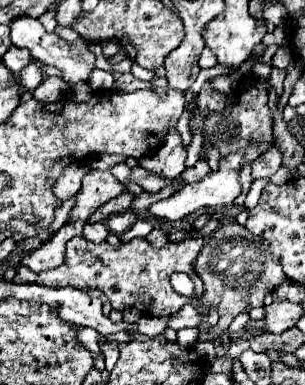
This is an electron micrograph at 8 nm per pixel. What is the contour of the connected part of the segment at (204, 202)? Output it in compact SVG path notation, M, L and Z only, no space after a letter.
M231 153L229 157L219 161L219 171L217 173L211 171L203 181L183 185L175 195L149 205L147 211L153 217L163 219L163 221L179 221L179 219L185 219L187 215L195 213L195 211L199 211L201 207L205 207L205 209L215 209L217 205L219 207L227 207L241 193L241 185L239 185L239 179L237 179L239 177L239 169L241 169L241 153Z

